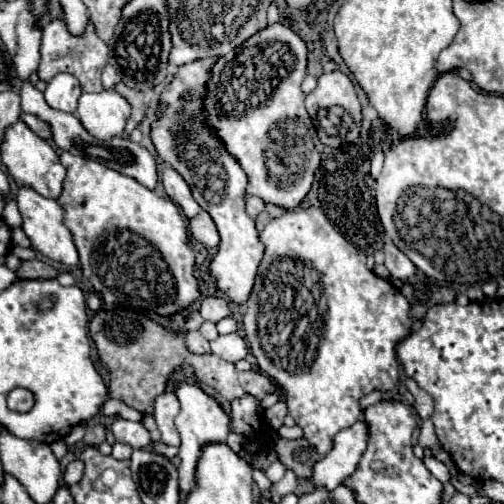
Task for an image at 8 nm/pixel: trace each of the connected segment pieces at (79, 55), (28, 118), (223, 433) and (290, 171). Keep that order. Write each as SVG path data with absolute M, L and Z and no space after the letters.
M55 19L49 21L43 27L43 43L41 43L41 63L39 63L39 77L49 81L53 79L57 73L71 73L73 77L79 79L81 89L83 91L101 91L101 71L107 65L109 59L109 47L95 35L93 25L87 27L87 33L77 39L73 35L69 35L65 21L63 19Z
M21 113L19 115L19 119L35 133L35 135L39 135L41 139L45 139L45 141L49 141L51 139L51 135L49 135L49 127L45 127L45 123L41 123L41 119L37 119L35 115L27 115L27 113Z
M177 381L177 399L181 403L181 411L175 417L175 427L181 435L181 445L179 445L179 489L189 495L195 487L195 471L197 463L201 457L201 449L207 443L225 443L231 427L229 427L229 415L221 409L221 405L209 397L197 383L187 383L187 381Z
M275 23L257 31L253 37L241 43L241 47L217 59L209 69L209 81L205 83L205 123L209 129L213 129L213 137L217 137L225 145L229 155L243 167L249 179L245 189L247 197L255 195L261 197L265 203L273 203L283 209L297 209L301 205L311 189L313 175L321 163L323 153L323 145L317 139L317 131L303 105L305 95L301 91L301 81L305 77L305 67L305 41L289 27Z

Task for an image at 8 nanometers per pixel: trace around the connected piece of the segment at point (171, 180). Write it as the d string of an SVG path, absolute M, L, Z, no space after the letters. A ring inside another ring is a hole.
M165 167L165 169L163 169L163 173L161 173L161 183L163 183L165 193L173 199L173 203L177 203L177 205L183 209L185 217L191 219L191 217L195 217L195 215L201 211L201 207L197 205L197 201L195 201L193 195L191 195L189 185L185 183L185 179L183 179L173 167Z

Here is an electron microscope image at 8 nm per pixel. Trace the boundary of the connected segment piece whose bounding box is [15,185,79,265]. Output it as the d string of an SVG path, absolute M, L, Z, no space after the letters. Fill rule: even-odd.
M17 185L15 199L17 199L17 207L19 207L19 213L21 213L21 219L23 219L21 229L25 231L25 235L33 243L33 247L37 247L37 251L41 255L45 255L47 259L53 259L53 261L63 263L63 265L77 265L79 263L77 247L73 243L73 237L69 235L69 229L61 223L61 219L63 219L61 205L55 199L41 197L35 189L25 187L25 185Z

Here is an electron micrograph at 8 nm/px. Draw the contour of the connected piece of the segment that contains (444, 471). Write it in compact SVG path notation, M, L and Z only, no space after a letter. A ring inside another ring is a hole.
M423 458L427 469L441 482L447 483L450 479L450 472L447 466L435 458Z

